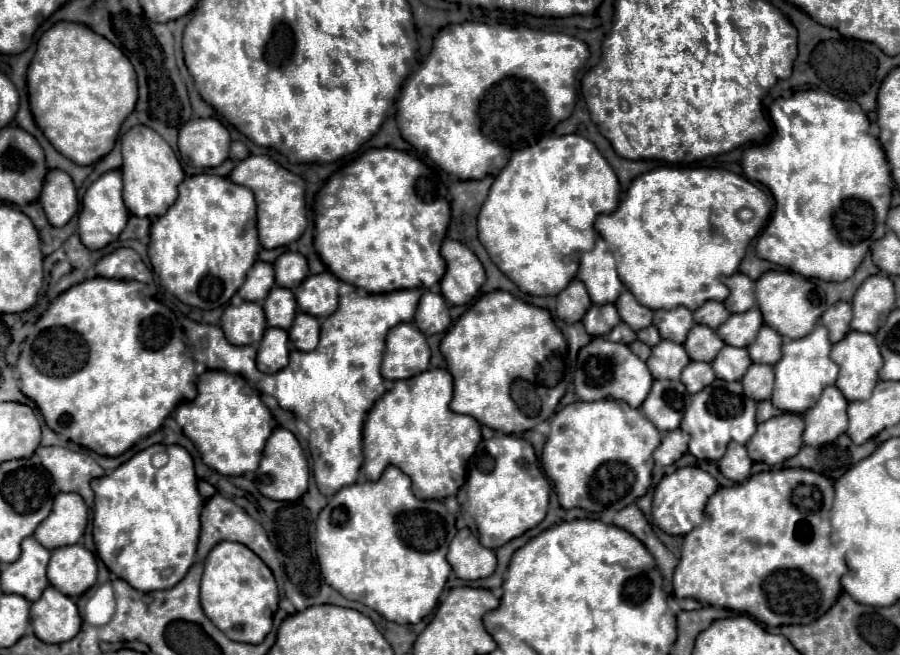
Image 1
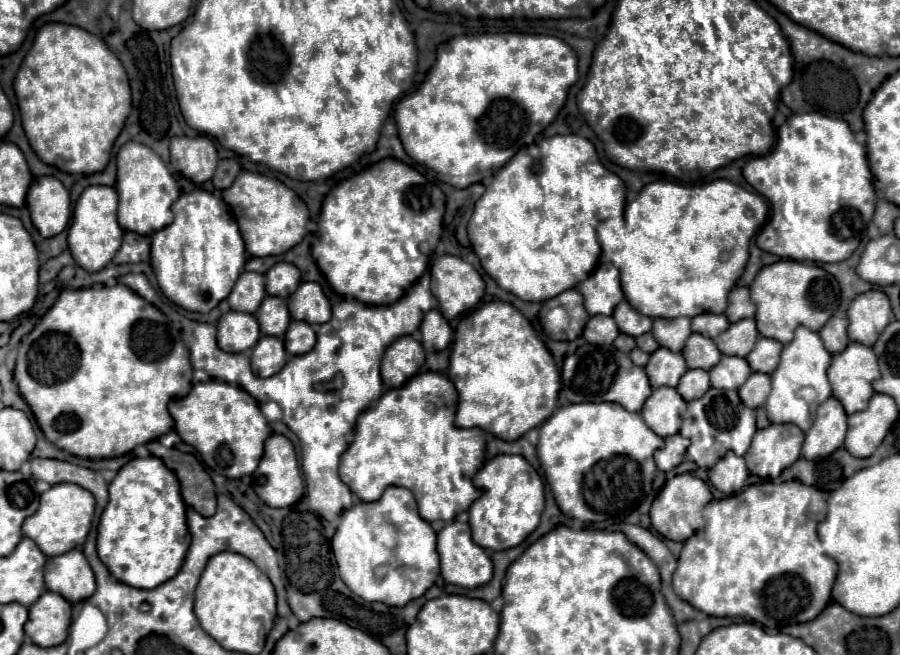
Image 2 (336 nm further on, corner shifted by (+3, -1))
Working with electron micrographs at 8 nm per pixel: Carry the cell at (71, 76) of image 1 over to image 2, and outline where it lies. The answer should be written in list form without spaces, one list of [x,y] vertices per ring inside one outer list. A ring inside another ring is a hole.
[[[70,24],[42,26],[14,78],[14,92],[26,138],[42,162],[68,174],[96,174],[106,168],[114,140],[130,114],[132,96],[124,66],[104,40]]]

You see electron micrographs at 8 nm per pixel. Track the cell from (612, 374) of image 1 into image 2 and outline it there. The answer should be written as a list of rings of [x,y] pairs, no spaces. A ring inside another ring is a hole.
[[[584,344],[582,348],[576,350],[574,356],[564,360],[564,366],[562,366],[562,392],[568,398],[568,402],[616,402],[616,404],[624,406],[626,410],[630,410],[630,412],[640,412],[640,408],[644,406],[644,400],[652,394],[652,388],[648,384],[648,376],[644,372],[644,368],[632,364],[628,354],[622,354],[614,346],[604,348],[604,346]]]

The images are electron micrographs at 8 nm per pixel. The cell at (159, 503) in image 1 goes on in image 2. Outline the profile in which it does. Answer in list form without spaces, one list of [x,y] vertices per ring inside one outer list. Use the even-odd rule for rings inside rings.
[[[156,456],[134,458],[124,468],[118,470],[108,492],[110,492],[110,500],[100,516],[97,535],[98,556],[106,564],[106,568],[120,582],[144,590],[156,588],[166,580],[170,580],[172,576],[176,576],[190,544],[190,536],[186,528],[186,506],[180,496],[180,484],[176,476]]]

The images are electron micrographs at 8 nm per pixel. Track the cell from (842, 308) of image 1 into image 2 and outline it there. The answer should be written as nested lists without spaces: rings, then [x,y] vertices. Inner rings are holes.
[[[834,316],[832,320],[828,320],[828,324],[818,332],[820,338],[824,340],[824,346],[828,348],[830,354],[838,354],[842,352],[846,346],[848,346],[848,334],[846,334],[846,328],[848,328],[848,318],[838,318]]]

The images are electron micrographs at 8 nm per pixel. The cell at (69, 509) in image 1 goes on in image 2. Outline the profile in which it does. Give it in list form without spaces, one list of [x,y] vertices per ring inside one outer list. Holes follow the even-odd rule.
[[[56,484],[39,497],[39,508],[22,524],[24,536],[36,540],[46,556],[60,556],[86,542],[94,518],[94,496],[78,484]]]

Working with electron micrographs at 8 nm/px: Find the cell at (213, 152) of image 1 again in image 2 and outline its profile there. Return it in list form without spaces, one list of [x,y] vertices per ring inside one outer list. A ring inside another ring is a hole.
[[[176,136],[170,142],[170,166],[174,172],[202,184],[214,176],[218,154],[208,136]]]

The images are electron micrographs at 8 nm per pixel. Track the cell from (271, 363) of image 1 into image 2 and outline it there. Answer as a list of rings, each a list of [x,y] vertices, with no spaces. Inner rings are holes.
[[[262,336],[258,344],[252,348],[250,362],[252,362],[252,372],[256,372],[256,376],[264,378],[274,376],[286,364],[284,340],[276,336]]]

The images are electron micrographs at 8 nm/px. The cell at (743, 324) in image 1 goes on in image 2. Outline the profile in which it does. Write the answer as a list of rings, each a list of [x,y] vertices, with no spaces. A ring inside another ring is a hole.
[[[740,320],[736,324],[730,324],[728,330],[724,330],[720,336],[716,336],[716,346],[726,356],[746,356],[758,340],[758,330],[754,320]]]

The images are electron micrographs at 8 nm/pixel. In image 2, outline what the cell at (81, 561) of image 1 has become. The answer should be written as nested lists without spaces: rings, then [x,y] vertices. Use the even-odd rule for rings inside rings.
[[[80,550],[48,558],[44,582],[48,590],[64,596],[72,604],[88,600],[96,590],[94,572]]]

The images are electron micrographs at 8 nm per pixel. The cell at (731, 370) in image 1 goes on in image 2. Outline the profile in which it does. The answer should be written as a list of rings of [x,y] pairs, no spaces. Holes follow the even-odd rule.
[[[722,356],[722,360],[716,364],[716,368],[710,370],[710,382],[714,388],[722,390],[738,390],[752,370],[748,368],[748,362],[738,356]]]

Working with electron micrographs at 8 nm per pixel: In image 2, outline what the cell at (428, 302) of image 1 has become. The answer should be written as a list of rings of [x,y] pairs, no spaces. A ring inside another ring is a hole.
[[[432,310],[432,312],[428,312],[428,316],[424,316],[424,324],[420,326],[420,334],[422,334],[422,346],[428,354],[442,352],[452,342],[452,328],[444,320],[444,316],[440,316],[438,310]]]

